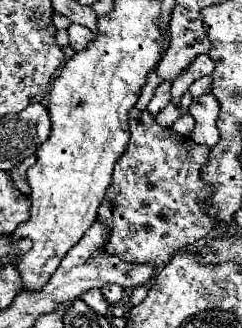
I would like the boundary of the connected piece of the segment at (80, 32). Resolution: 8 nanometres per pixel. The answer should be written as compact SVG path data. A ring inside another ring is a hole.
M72 23L67 31L69 35L69 45L73 47L73 51L83 51L83 49L87 49L87 45L95 39L95 35L81 25Z

